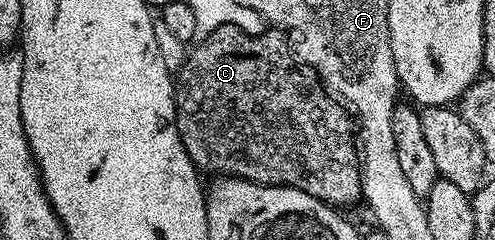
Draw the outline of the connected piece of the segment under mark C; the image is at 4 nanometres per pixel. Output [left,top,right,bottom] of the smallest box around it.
[174,25,363,207]

